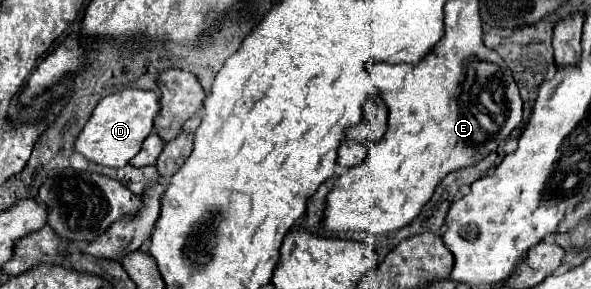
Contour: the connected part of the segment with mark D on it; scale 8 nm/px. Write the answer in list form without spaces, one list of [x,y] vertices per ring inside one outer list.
[[[132,88],[118,90],[98,102],[90,120],[74,140],[74,150],[80,152],[90,162],[110,168],[122,168],[130,162],[130,158],[136,156],[136,152],[142,148],[144,138],[152,132],[152,120],[158,114],[158,110],[160,104],[156,92]]]

